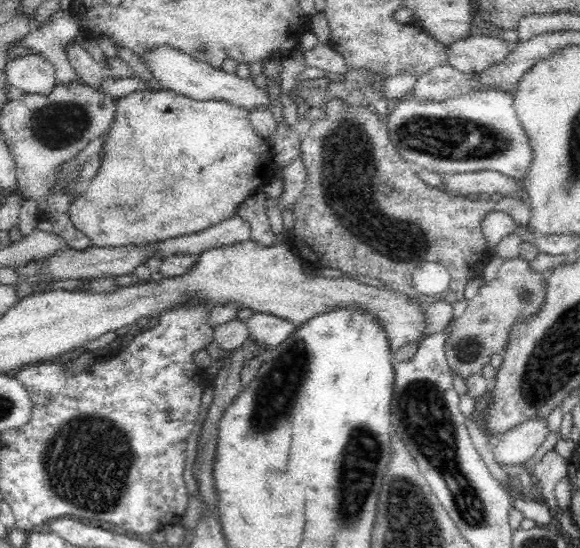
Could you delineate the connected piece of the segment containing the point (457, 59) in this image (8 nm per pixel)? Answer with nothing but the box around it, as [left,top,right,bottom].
[447,34,510,73]

